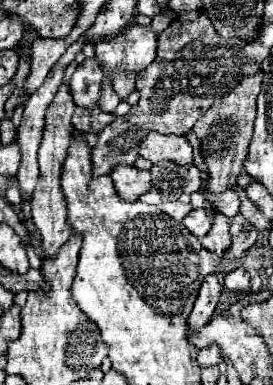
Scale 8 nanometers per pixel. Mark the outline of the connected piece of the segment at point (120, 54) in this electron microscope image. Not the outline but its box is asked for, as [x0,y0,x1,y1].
[95,24,157,112]

